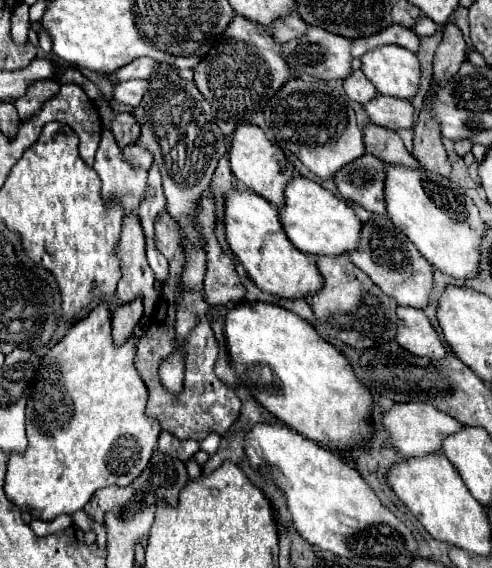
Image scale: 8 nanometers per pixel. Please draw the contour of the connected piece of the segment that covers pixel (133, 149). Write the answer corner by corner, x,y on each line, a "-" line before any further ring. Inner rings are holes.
132,144
132,146
126,146
126,150
124,150
124,154
126,154
126,158
130,160
130,162
134,162
136,166
142,166
142,168
150,168
150,164
152,164
152,156
150,156
150,152
146,152
142,146
138,146
138,144

